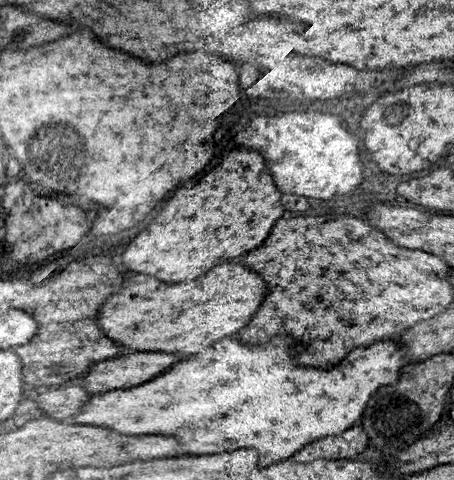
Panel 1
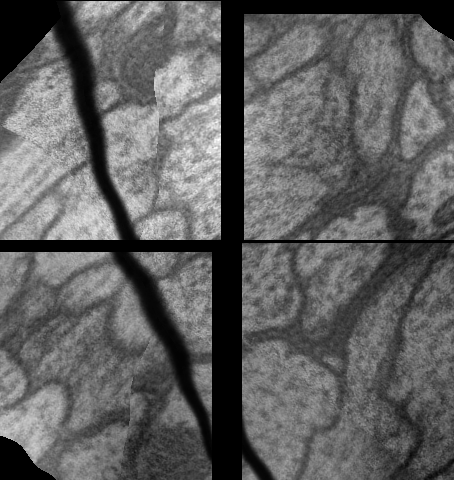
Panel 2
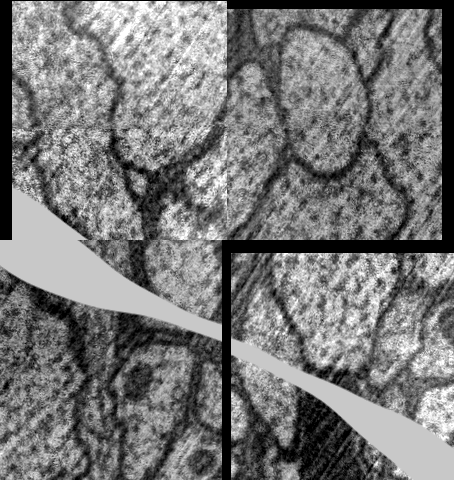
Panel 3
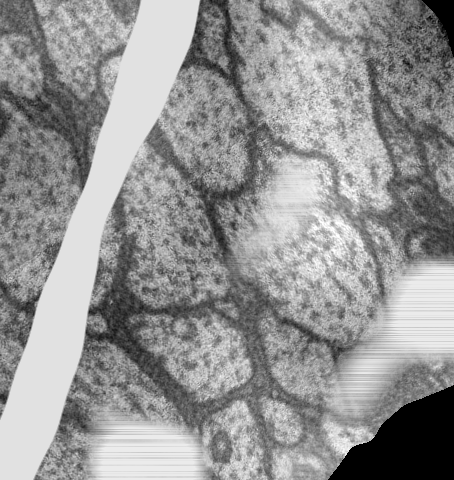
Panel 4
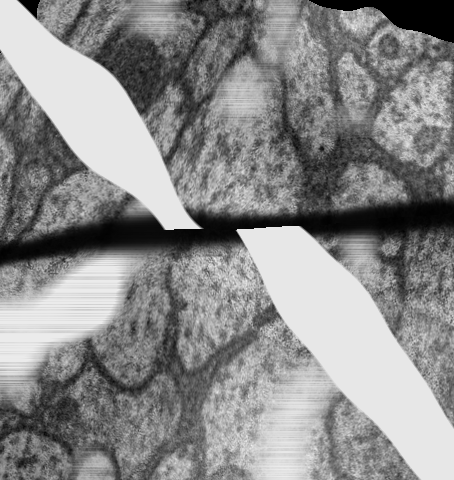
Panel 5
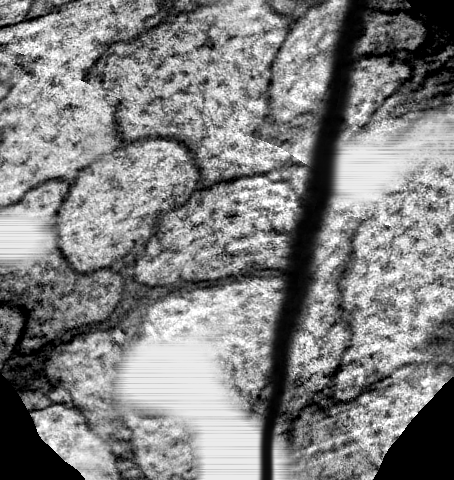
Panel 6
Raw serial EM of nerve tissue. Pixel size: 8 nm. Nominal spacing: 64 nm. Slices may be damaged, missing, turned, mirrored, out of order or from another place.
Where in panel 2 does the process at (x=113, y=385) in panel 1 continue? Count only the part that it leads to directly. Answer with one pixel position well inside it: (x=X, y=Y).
(x=92, y=285)

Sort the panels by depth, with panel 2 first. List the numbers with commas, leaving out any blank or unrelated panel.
2, 1, 5, 6, 3, 4

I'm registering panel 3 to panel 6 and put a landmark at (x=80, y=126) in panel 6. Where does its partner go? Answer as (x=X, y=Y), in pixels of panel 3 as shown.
(x=399, y=134)

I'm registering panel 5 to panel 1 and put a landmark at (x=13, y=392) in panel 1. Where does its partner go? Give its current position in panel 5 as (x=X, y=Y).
(x=31, y=434)

